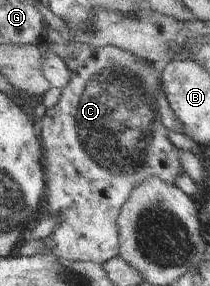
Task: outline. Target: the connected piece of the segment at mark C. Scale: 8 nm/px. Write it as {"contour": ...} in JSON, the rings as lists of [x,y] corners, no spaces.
{"contour":[[[54,28],[48,30],[47,42],[52,52],[66,62],[72,78],[70,84],[61,89],[57,105],[45,111],[39,124],[48,169],[49,216],[58,216],[56,230],[41,241],[57,257],[103,265],[120,256],[120,214],[132,192],[148,182],[148,178],[160,178],[175,185],[176,178],[186,174],[180,149],[168,138],[168,128],[164,126],[157,104],[160,88],[163,88],[163,72],[154,69],[154,62],[123,47],[97,47],[68,41]]]}

